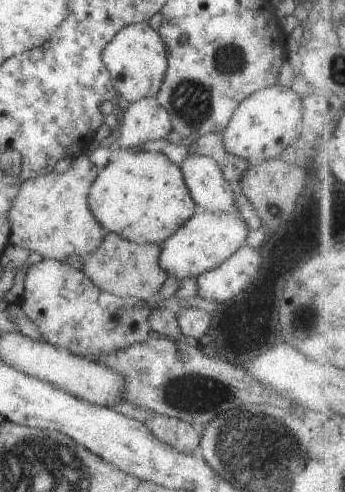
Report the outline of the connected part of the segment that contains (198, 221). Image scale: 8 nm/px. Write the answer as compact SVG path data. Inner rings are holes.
M238 211L195 213L171 238L162 244L160 266L182 281L186 278L197 278L217 268L224 260L244 246L250 228Z

